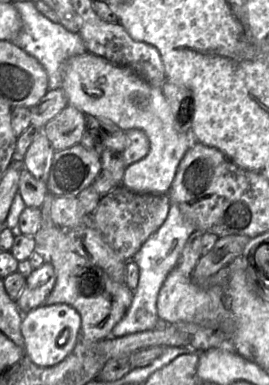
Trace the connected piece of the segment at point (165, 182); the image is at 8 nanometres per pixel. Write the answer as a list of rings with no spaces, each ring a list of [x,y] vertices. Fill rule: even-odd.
[[[90,52],[68,59],[61,88],[68,103],[86,116],[107,119],[124,131],[139,129],[147,135],[149,152],[143,159],[126,166],[124,187],[138,193],[169,192],[179,163],[193,141],[191,134],[176,123],[162,88],[154,87],[132,71]]]

